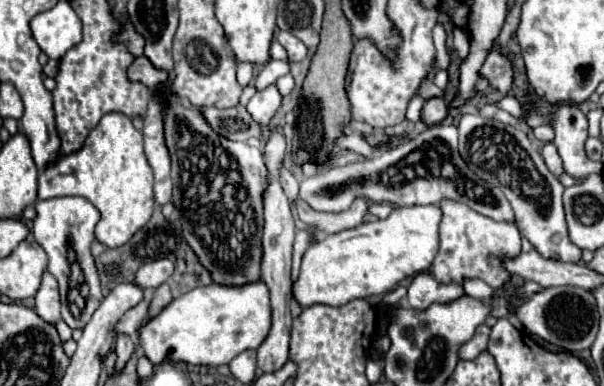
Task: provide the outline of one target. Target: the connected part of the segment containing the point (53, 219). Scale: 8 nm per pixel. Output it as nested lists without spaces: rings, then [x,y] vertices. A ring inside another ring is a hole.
[[[52,197],[46,201],[36,201],[36,219],[32,221],[32,233],[36,237],[36,243],[42,245],[42,249],[48,255],[48,271],[58,279],[60,285],[60,299],[62,299],[62,319],[72,327],[72,329],[82,329],[92,313],[98,309],[98,303],[102,301],[102,291],[100,291],[100,279],[98,279],[98,271],[94,267],[94,257],[90,255],[90,243],[94,241],[94,225],[100,219],[100,211],[82,197]],[[70,257],[74,257],[74,261],[80,265],[82,273],[84,273],[84,281],[88,285],[88,297],[84,299],[84,307],[78,309],[78,315],[70,311],[70,303],[68,303],[68,293],[70,293]]]

